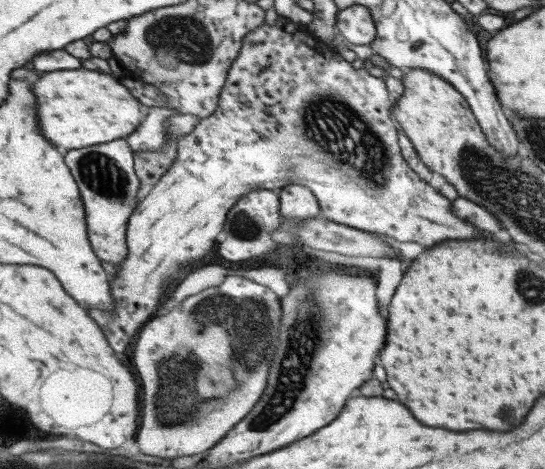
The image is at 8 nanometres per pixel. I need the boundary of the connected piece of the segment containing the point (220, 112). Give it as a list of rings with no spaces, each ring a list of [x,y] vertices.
[[[278,16],[273,25],[262,23],[253,31],[250,31],[242,39],[241,49],[230,65],[225,83],[219,92],[215,112],[201,118],[191,132],[177,138],[177,155],[173,163],[169,166],[168,171],[159,178],[159,181],[153,185],[143,200],[137,202],[137,205],[128,217],[125,235],[128,250],[127,259],[123,263],[116,265],[115,274],[113,277],[110,277],[110,281],[112,281],[111,296],[115,300],[115,308],[112,309],[113,313],[103,313],[103,311],[97,311],[95,308],[87,310],[93,319],[101,321],[101,329],[105,329],[105,337],[109,341],[109,346],[113,347],[113,351],[115,353],[123,353],[127,349],[131,337],[137,333],[137,329],[155,316],[156,309],[161,305],[159,303],[161,295],[167,291],[167,287],[171,283],[171,276],[175,275],[176,269],[180,267],[180,263],[184,263],[183,266],[193,263],[193,261],[205,257],[213,249],[213,245],[216,245],[215,237],[222,230],[228,209],[240,196],[244,196],[249,190],[263,188],[277,192],[287,184],[297,183],[297,185],[305,185],[315,195],[321,213],[329,221],[343,223],[347,227],[355,227],[355,229],[369,231],[369,233],[383,233],[383,235],[389,235],[389,237],[393,237],[397,241],[415,241],[415,243],[421,243],[423,247],[431,247],[431,243],[444,242],[447,239],[465,240],[467,237],[469,239],[475,237],[475,239],[485,238],[486,240],[491,240],[489,238],[491,234],[476,229],[470,223],[457,217],[450,209],[450,201],[441,196],[438,190],[431,188],[428,182],[424,182],[407,165],[407,162],[402,158],[398,144],[399,125],[394,121],[391,113],[389,113],[391,106],[392,102],[389,99],[388,91],[382,78],[371,76],[363,67],[354,69],[333,47],[330,47],[315,36],[307,26]]]

